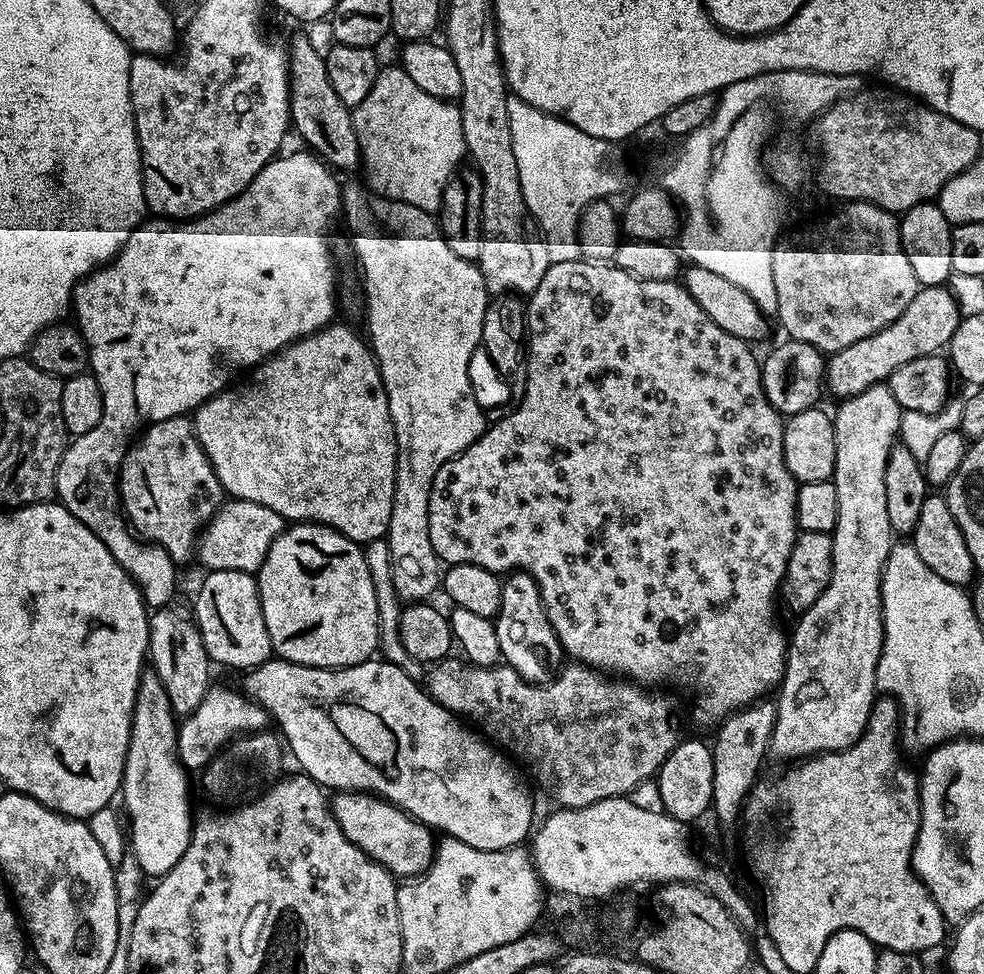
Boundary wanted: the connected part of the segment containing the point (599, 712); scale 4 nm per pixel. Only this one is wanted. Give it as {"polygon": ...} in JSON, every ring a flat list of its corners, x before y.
{"polygon":[[449,658,431,665,426,676,428,695,447,712,465,721,473,720,468,722,493,745,519,761,526,772,528,767,527,775,532,775,561,809,584,808,603,799,627,797,643,780,651,780,659,773,662,762,677,746,671,702,627,678,613,678,586,664,572,662,561,667,549,684,531,684,513,668,477,668,460,660]]}

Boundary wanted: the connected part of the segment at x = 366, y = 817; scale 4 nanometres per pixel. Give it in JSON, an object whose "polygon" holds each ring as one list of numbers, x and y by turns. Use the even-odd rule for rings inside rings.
{"polygon":[[336,792,331,797,330,807,338,826,342,826,342,834,346,834,354,846,361,848,370,859,378,861,393,877,415,878,432,865,438,847,437,841,432,841,433,829,389,800,367,792]]}

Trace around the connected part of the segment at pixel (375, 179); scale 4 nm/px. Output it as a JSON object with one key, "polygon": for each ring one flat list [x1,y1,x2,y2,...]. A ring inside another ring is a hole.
{"polygon":[[384,66,374,86,370,86,370,94,366,94,363,102,351,109,351,113,360,143,362,172,368,175,367,187,377,196,418,206,418,210,423,212,439,213,442,194,450,178,456,175,466,160,459,107,455,103,434,98,434,94,426,94,426,90,420,89,403,68]]}

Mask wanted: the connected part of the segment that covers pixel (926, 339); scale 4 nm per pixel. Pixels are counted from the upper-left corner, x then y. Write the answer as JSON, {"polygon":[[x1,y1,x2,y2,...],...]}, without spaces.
{"polygon":[[921,287,914,294,910,306,906,306,906,310,902,310,902,314,898,314,898,318,894,318,890,326,827,357,824,365,827,395,836,396,837,401,849,400,851,396,862,394,862,390,870,386,885,383,894,374,894,370,898,370,906,362,943,353,950,338,954,338,954,330,958,330,961,319,960,307,951,287]]}

